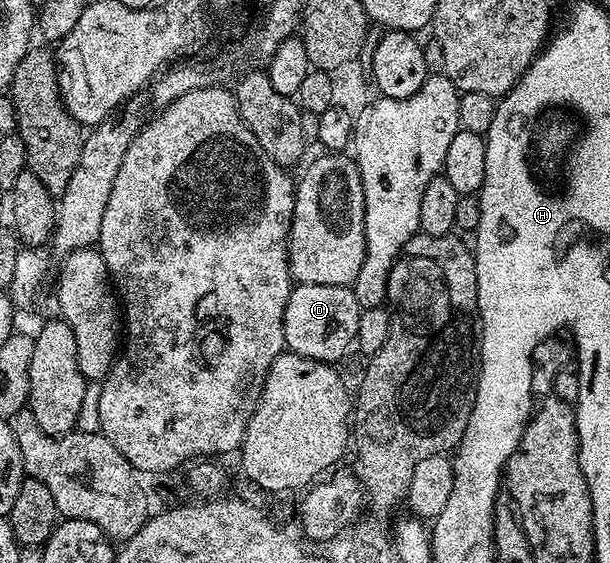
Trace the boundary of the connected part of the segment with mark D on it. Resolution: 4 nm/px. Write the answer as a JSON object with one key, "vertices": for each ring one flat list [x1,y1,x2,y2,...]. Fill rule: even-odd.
{"vertices":[[296,284,284,311,284,339,288,350,320,363,340,364,340,359,357,342,359,317,363,308,352,286]]}

